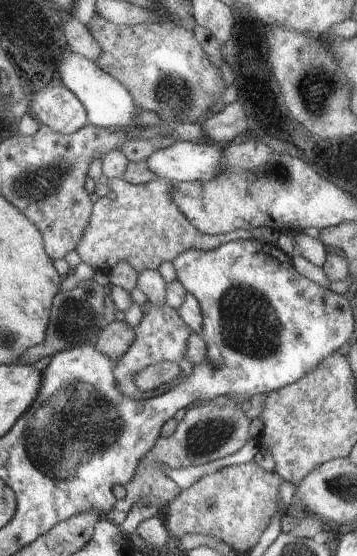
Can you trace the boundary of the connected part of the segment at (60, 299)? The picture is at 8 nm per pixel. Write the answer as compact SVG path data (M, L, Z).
M94 279L81 282L73 290L59 292L55 296L54 307L51 308L46 339L37 347L28 348L20 362L32 365L34 362L41 360L41 358L52 357L61 351L67 351L85 343L95 346L99 334L109 324L109 321L103 317L103 310L105 310L105 302L103 300L105 300L107 294L110 294L110 285L101 286Z

